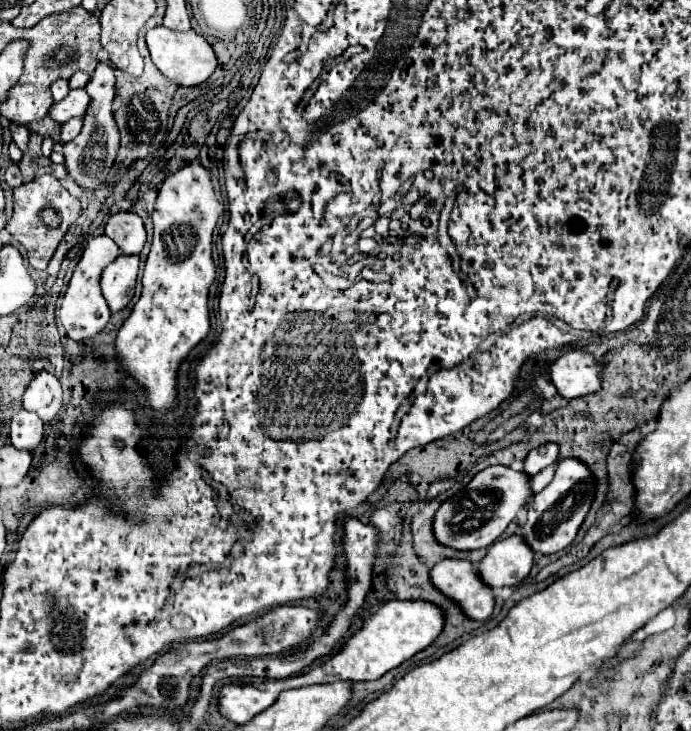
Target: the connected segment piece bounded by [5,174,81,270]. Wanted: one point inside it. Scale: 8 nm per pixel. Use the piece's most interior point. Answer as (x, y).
(43, 210)

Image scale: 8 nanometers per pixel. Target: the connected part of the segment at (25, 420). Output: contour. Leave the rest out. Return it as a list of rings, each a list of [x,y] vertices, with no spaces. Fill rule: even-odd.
[[[21,410],[11,420],[11,444],[19,450],[33,452],[43,440],[43,422],[37,414]]]

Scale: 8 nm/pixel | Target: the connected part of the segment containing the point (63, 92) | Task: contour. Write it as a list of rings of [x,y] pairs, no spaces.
[[[55,80],[55,82],[51,84],[51,92],[53,92],[53,100],[55,100],[55,102],[63,100],[63,98],[67,96],[67,92],[69,92],[67,80]]]

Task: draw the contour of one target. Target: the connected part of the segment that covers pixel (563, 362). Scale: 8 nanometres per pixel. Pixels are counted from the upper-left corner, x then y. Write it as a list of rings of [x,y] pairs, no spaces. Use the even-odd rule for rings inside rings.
[[[569,350],[551,364],[549,374],[557,392],[571,400],[597,392],[603,370],[605,366],[599,364],[591,352]]]

